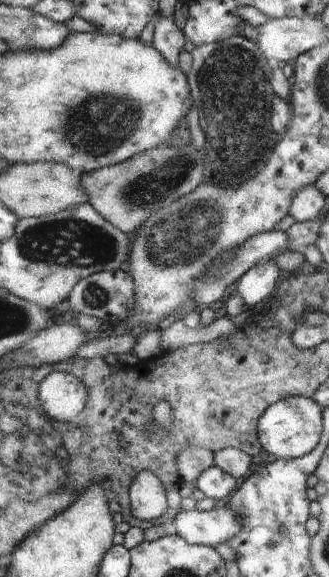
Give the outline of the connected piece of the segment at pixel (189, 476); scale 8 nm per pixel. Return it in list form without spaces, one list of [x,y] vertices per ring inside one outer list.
[[[188,445],[182,449],[178,458],[178,467],[184,481],[188,481],[188,483],[198,482],[205,471],[214,467],[214,454],[215,451],[203,446]]]

